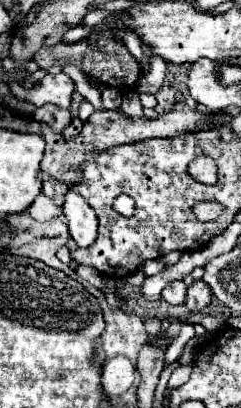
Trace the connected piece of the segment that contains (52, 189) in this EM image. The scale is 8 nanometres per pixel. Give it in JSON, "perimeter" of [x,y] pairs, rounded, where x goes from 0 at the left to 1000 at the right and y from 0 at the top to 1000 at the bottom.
{"perimeter":[[[191,434],[183,439],[183,453],[174,453],[174,473],[191,483],[207,483],[241,507],[257,507],[257,488],[266,488],[266,473],[282,468],[282,453],[224,439],[224,434]]]}

